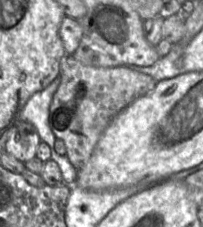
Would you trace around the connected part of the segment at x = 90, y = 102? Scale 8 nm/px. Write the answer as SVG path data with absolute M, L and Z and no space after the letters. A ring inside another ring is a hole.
M65 55L59 77L60 84L49 108L49 125L56 138L65 143L66 156L77 170L88 161L111 120L157 84L150 75L128 66L88 66L73 55Z

